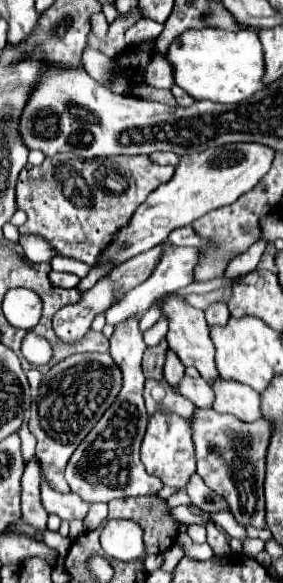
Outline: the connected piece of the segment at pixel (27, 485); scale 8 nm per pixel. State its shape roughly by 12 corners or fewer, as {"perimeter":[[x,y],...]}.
{"perimeter":[[36,458],[22,476],[22,520],[42,542],[48,514],[40,502]]}

